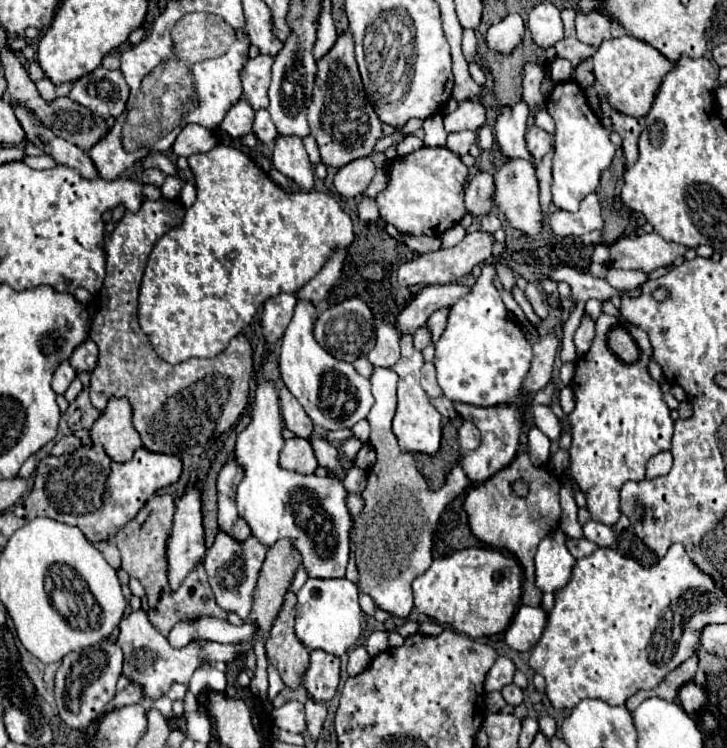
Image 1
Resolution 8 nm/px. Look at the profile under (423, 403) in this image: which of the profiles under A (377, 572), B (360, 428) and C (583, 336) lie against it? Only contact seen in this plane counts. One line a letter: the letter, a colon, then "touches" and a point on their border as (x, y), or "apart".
A: touches (395, 413)
B: apart
C: apart

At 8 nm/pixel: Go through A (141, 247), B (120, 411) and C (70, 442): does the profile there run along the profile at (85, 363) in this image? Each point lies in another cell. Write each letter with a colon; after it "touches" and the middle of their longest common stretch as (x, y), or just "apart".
A: touches (97, 350)
B: apart
C: apart

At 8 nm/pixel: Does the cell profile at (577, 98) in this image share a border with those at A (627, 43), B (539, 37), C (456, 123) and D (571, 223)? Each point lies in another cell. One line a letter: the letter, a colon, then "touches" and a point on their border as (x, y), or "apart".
A: touches (587, 100)
B: apart
C: apart
D: touches (579, 204)

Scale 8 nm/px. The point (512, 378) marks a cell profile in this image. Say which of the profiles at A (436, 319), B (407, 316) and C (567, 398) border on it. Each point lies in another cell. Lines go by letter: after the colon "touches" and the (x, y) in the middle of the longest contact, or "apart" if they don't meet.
A: touches (444, 328)
B: touches (459, 298)
C: apart

